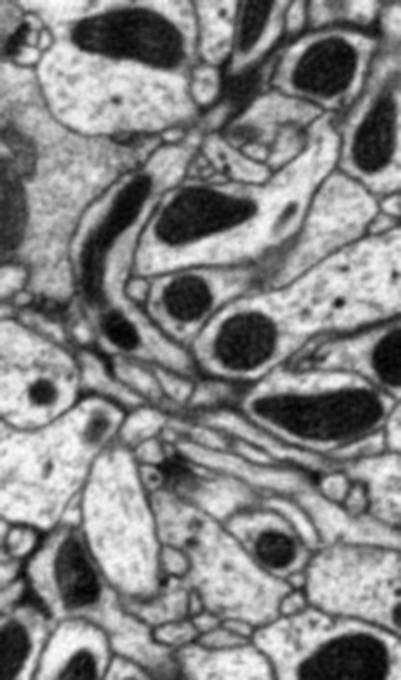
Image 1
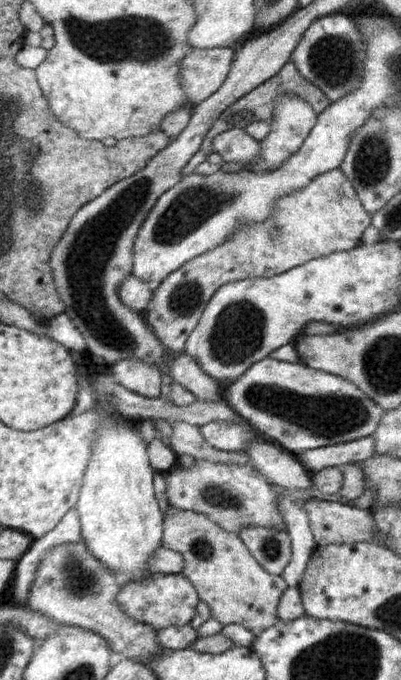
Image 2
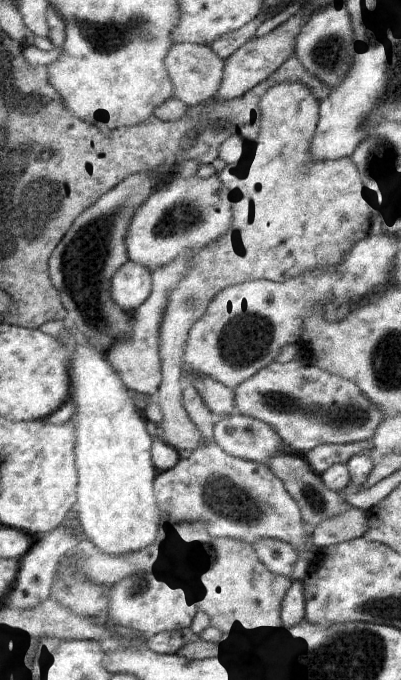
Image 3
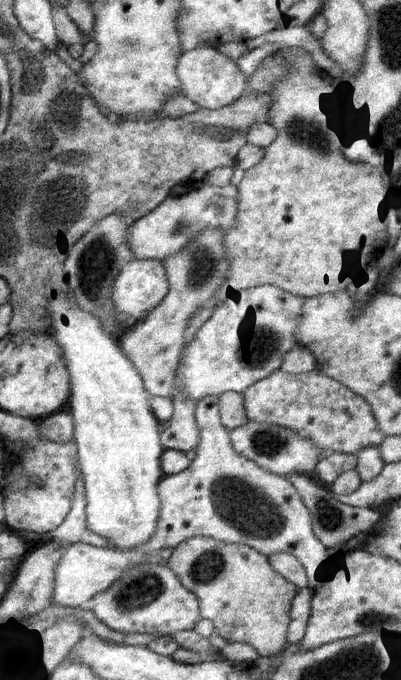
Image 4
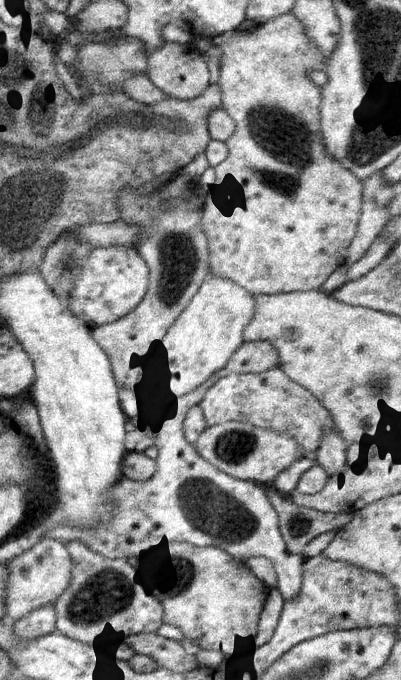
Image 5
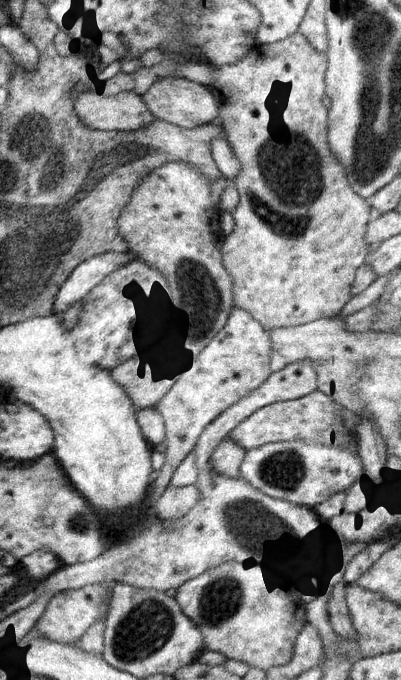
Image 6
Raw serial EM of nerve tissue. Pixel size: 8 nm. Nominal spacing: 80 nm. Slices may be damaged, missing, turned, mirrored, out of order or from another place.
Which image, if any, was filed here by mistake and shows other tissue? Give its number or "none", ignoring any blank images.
none

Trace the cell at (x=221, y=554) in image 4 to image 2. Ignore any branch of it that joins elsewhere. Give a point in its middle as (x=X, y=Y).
(x=227, y=577)

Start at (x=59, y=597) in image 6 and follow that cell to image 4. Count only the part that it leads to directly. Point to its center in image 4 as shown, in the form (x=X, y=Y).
(x=84, y=570)

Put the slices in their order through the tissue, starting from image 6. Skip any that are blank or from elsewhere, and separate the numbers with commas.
6, 5, 4, 3, 2, 1

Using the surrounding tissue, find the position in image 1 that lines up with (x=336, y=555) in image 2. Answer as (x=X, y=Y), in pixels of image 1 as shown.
(x=347, y=556)

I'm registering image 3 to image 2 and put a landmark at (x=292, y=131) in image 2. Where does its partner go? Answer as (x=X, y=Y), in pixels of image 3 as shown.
(x=289, y=133)

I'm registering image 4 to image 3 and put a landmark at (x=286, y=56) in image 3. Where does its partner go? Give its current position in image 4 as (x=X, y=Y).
(x=308, y=66)

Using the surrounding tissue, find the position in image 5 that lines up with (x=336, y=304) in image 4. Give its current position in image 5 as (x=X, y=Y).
(x=297, y=307)

